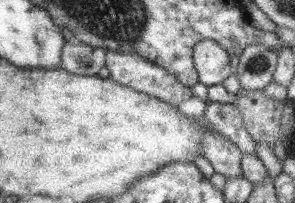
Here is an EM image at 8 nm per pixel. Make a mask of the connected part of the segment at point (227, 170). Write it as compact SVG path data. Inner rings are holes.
M218 133L203 134L203 154L212 164L216 173L225 177L243 176L241 150L228 138Z

